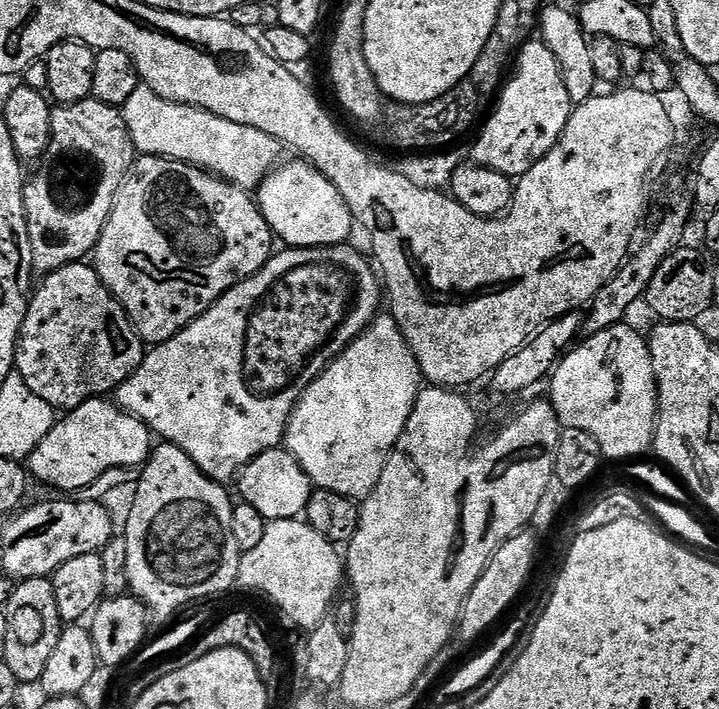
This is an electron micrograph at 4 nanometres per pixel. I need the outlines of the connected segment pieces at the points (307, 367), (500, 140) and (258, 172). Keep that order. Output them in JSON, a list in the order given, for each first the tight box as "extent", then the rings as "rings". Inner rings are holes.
[{"extent":[118,243,382,482],"rings":[[[351,243],[335,244],[329,248],[290,248],[285,247],[284,252],[277,251],[250,278],[240,284],[234,285],[222,298],[218,298],[204,311],[193,324],[187,324],[174,338],[164,344],[157,344],[145,355],[144,361],[138,366],[136,373],[125,380],[118,389],[118,403],[125,412],[137,416],[142,423],[148,425],[161,441],[178,446],[193,462],[206,473],[210,479],[217,482],[228,482],[243,471],[251,460],[258,458],[271,448],[281,447],[284,439],[284,429],[288,427],[288,420],[292,417],[292,408],[298,399],[297,393],[308,387],[317,376],[323,372],[324,367],[336,359],[345,346],[359,336],[381,311],[382,284],[379,279],[372,277],[373,265],[364,261],[364,256],[358,249],[352,248]],[[344,272],[352,285],[348,292],[344,292]]]},{"extent":[471,38,574,178],"rings":[[[533,38],[524,45],[514,64],[514,75],[503,85],[496,102],[496,113],[485,122],[471,159],[490,170],[519,178],[559,144],[574,107],[558,62],[543,40]]]},{"extent":[122,86,281,190],"rings":[[[137,86],[122,106],[126,130],[137,153],[181,160],[237,184],[245,190],[259,189],[264,177],[277,167],[281,145],[270,134],[250,126],[238,126],[218,114],[210,114],[189,104],[170,102],[146,86]]]}]

